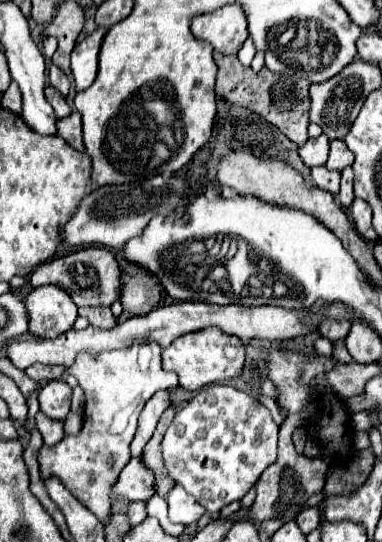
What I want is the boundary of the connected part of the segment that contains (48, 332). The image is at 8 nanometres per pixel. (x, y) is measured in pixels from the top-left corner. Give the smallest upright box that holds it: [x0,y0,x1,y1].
[24,285,76,339]

